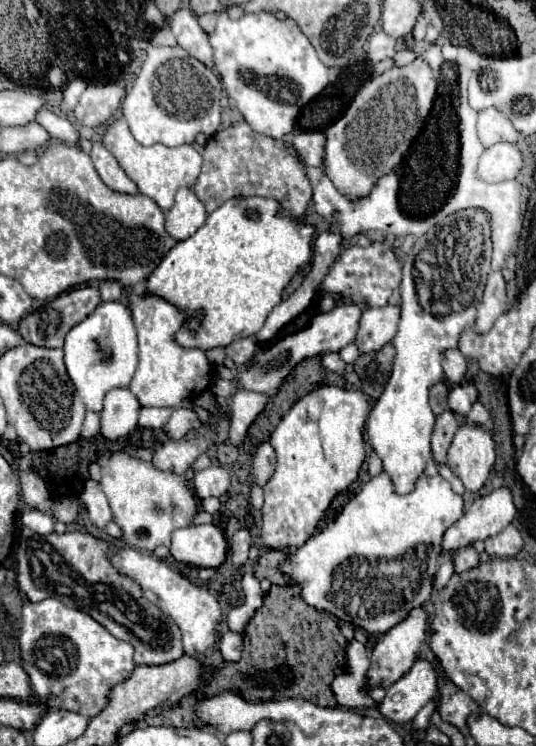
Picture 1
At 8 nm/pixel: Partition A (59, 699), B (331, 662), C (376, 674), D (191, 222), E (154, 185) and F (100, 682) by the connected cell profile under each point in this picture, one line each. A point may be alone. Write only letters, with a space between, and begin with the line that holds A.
A F
B
C
D
E

